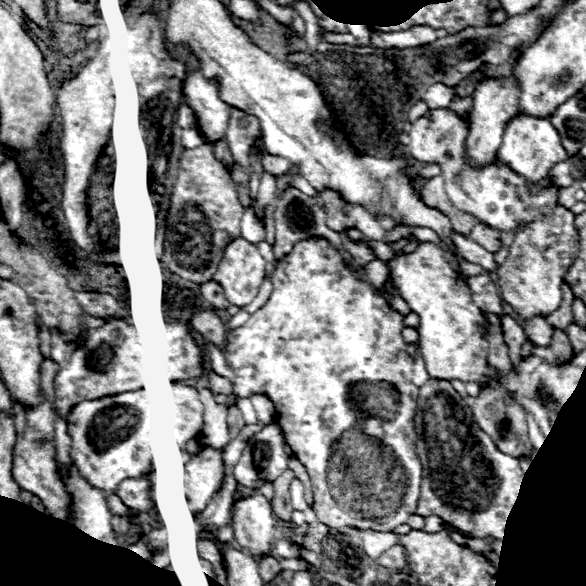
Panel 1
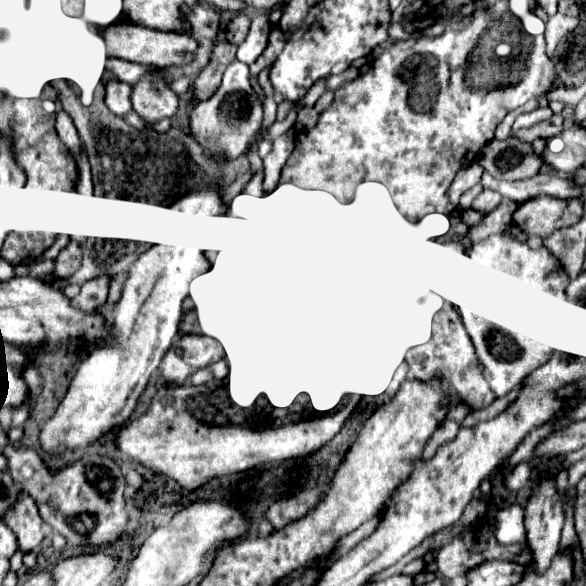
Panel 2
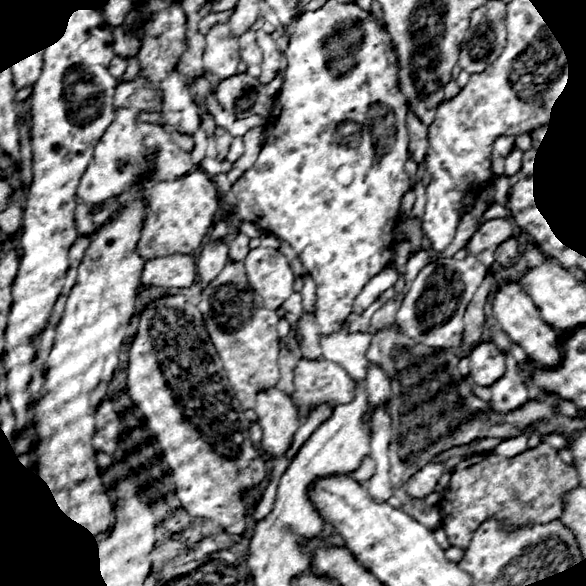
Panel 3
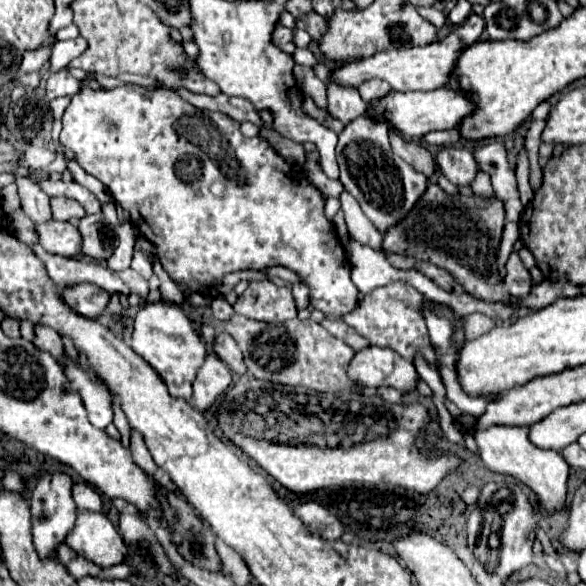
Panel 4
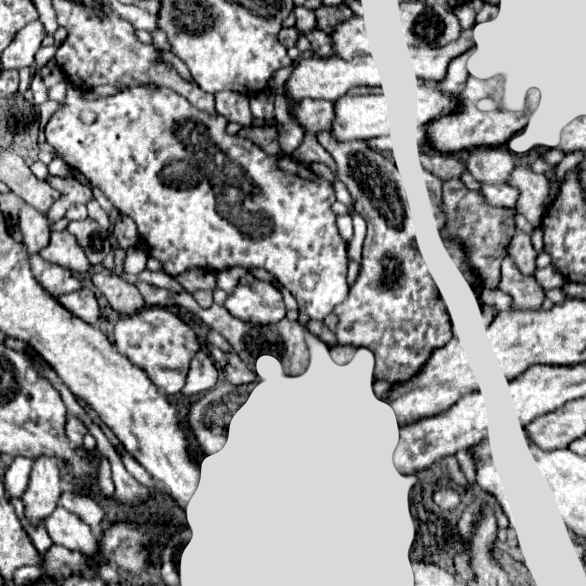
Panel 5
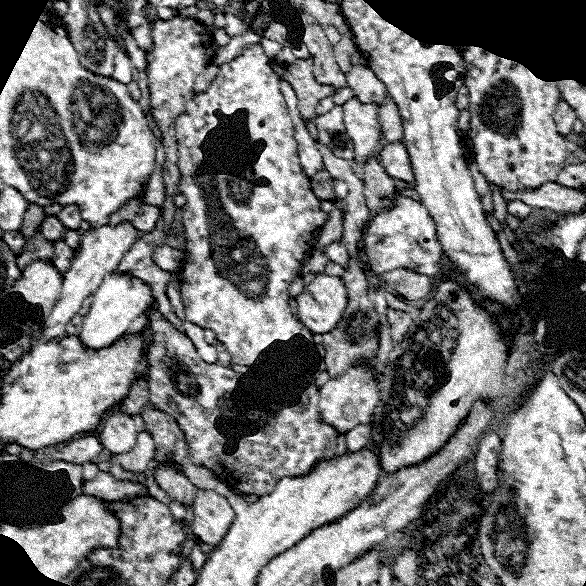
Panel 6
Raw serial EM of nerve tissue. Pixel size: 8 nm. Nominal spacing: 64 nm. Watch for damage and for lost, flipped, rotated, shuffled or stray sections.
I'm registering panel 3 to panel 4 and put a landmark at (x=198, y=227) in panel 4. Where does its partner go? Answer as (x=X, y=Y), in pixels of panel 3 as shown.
(x=301, y=178)

